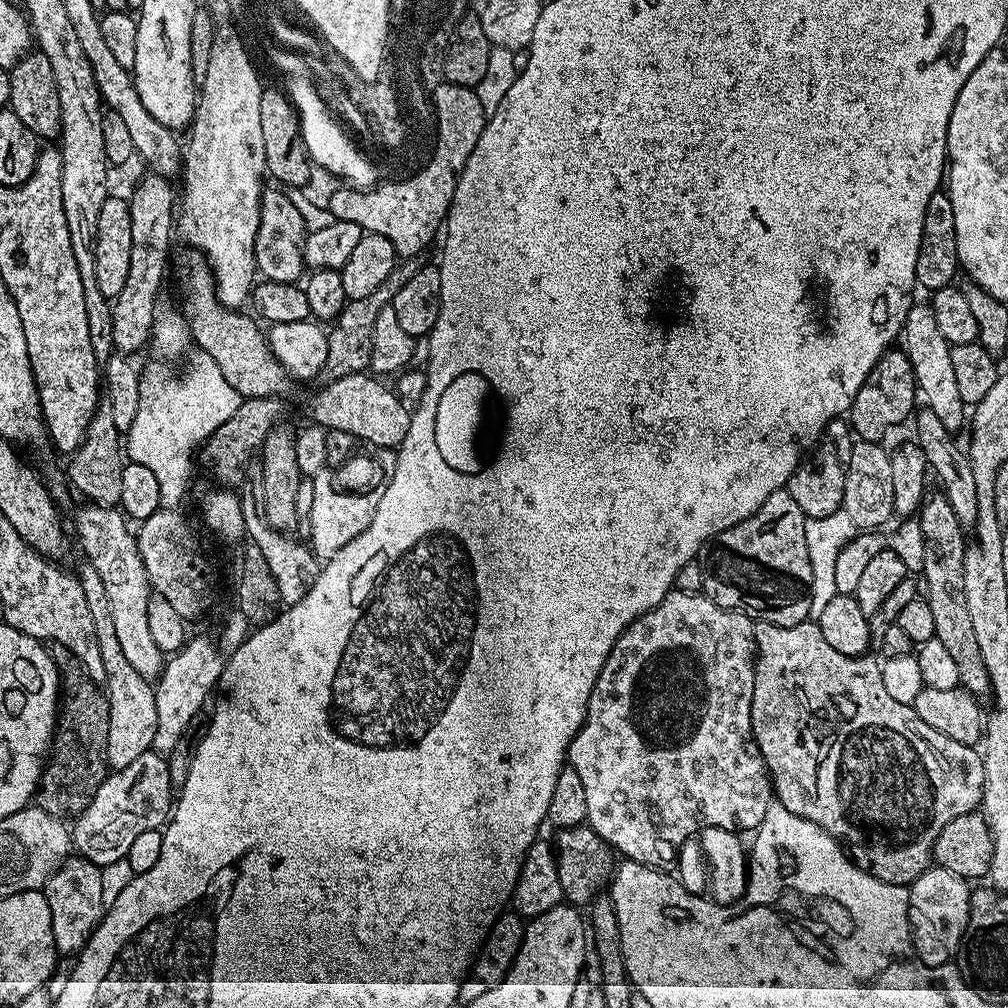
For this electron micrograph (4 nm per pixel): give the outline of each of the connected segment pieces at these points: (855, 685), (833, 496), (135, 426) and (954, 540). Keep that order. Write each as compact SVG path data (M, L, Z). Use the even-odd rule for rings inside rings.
M805 622L789 628L780 628L777 624L756 624L756 673L754 674L754 698L752 699L752 737L766 762L772 778L775 799L790 814L814 822L840 841L849 857L862 871L891 884L911 885L933 863L932 850L942 826L954 822L967 812L977 811L980 799L984 797L984 767L980 752L971 744L957 742L938 730L931 729L911 704L897 702L883 685L881 663L872 654L852 656L841 654L822 638L819 623Z
M833 418L827 421L814 445L814 451L807 458L801 459L794 474L788 479L786 490L790 498L798 502L805 518L826 518L826 514L834 514L844 507L846 470L850 466L850 450L853 443L853 427L847 419Z
M199 350L193 351L193 356L188 360L188 369L181 376L171 376L168 372L163 372L160 368L152 368L149 372L145 371L140 377L140 389L138 390L138 414L134 414L134 422L129 426L126 433L126 456L131 463L138 466L146 466L154 474L154 478L158 478L158 494L160 495L160 503L163 507L179 509L180 499L188 492L188 483L192 480L192 464L194 468L194 457L197 455L198 449L203 445L205 440L210 438L210 434L214 434L214 430L218 430L218 426L222 426L222 422L226 422L226 418L234 415L234 410L238 410L242 397L238 394L238 390L234 390L234 386L230 386L230 382L226 382L225 375L222 370L218 370L218 362L214 362L214 358L210 358L210 354Z
M944 494L929 495L921 505L918 519L924 539L924 570L928 588L928 605L934 613L934 639L946 646L957 666L960 687L977 698L984 698L992 691L992 683L986 674L986 662L982 662L982 650L978 650L978 637L970 619L966 603L964 575L964 550L966 528L959 524L957 515Z

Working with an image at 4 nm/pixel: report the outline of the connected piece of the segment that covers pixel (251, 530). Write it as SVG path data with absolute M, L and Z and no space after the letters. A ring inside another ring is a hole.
M252 478L252 481L250 480L238 492L247 539L262 550L262 555L266 558L267 565L270 566L270 571L278 585L281 603L286 606L297 604L317 581L322 567L321 561L307 543L301 542L295 535L279 532L270 526L270 522L266 520L266 510L262 506L262 490L259 479ZM299 542L304 544L299 544Z

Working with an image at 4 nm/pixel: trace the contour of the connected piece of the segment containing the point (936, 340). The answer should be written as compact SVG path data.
M913 303L912 309L906 314L904 331L902 333L902 349L913 367L914 378L922 404L934 410L942 425L953 434L959 433L960 427L966 424L966 406L958 391L954 365L950 354L952 345L942 338L942 330L938 330L938 322L934 322L934 310L931 303Z

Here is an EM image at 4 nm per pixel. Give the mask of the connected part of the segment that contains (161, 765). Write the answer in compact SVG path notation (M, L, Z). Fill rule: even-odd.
M149 750L137 761L109 773L86 810L73 823L73 847L83 859L100 867L125 859L139 835L161 829L168 822L173 806L174 789L168 761L161 753Z

